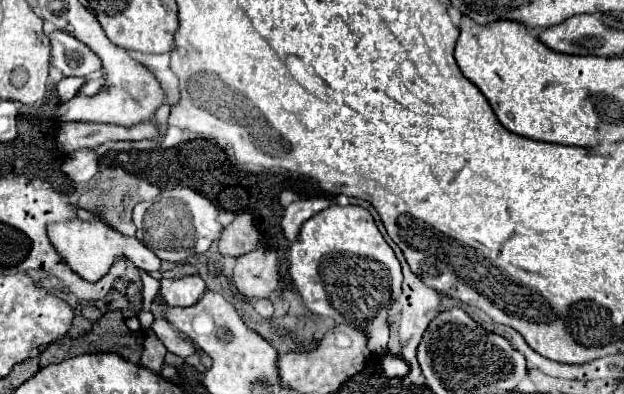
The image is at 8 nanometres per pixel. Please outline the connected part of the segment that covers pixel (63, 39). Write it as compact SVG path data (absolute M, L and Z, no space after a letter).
M55 30L51 36L53 66L65 76L89 76L101 68L101 60L77 38Z

